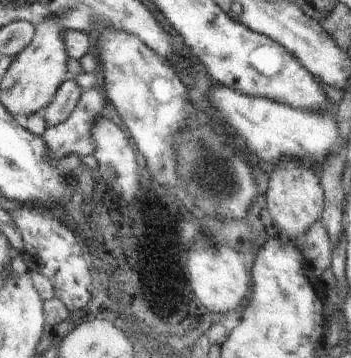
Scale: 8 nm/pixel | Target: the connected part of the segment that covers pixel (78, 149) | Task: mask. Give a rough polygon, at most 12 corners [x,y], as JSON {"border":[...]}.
{"border":[[82,90],[70,117],[42,139],[56,161],[93,154],[92,124],[105,114],[103,91]]}

